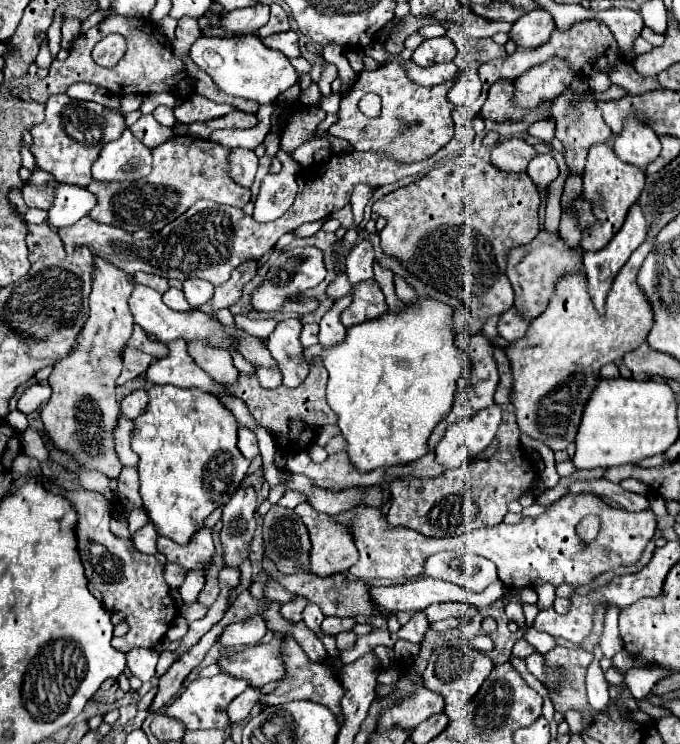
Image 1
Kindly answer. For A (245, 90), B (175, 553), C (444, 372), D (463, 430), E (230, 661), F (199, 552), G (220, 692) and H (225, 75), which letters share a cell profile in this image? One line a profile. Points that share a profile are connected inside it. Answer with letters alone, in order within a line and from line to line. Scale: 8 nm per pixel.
A H
B F
C
D
E
G

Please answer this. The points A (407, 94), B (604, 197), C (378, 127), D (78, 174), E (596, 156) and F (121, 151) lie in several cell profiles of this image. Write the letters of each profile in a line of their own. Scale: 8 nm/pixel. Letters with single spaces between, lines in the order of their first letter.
A C
B E
D
F

